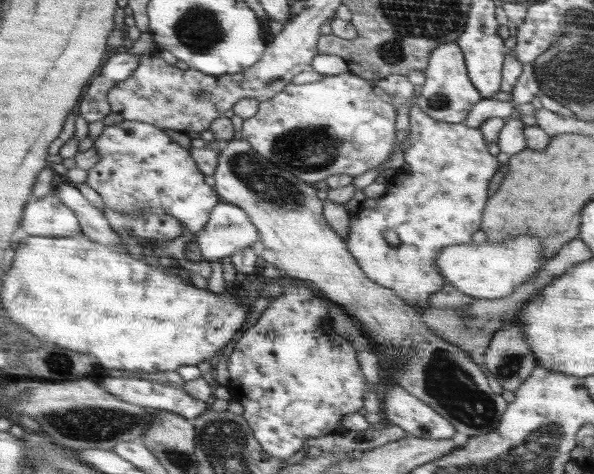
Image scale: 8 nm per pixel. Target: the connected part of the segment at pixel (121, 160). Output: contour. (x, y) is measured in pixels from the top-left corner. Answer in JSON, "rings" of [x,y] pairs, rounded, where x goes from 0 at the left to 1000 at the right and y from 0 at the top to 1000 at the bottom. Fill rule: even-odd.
{"rings":[[[207,253],[202,262],[178,266],[173,274],[157,308],[165,319],[168,338],[148,359],[143,386],[168,407],[180,439],[215,456],[232,456],[236,447],[259,439],[303,464],[315,492],[343,483],[343,475],[355,462],[357,443],[370,430],[375,416],[364,405],[364,395],[350,388],[350,365],[333,357],[333,346],[320,327],[320,312],[310,312],[310,304],[290,295],[290,278],[278,278],[276,272],[242,257]]]}

